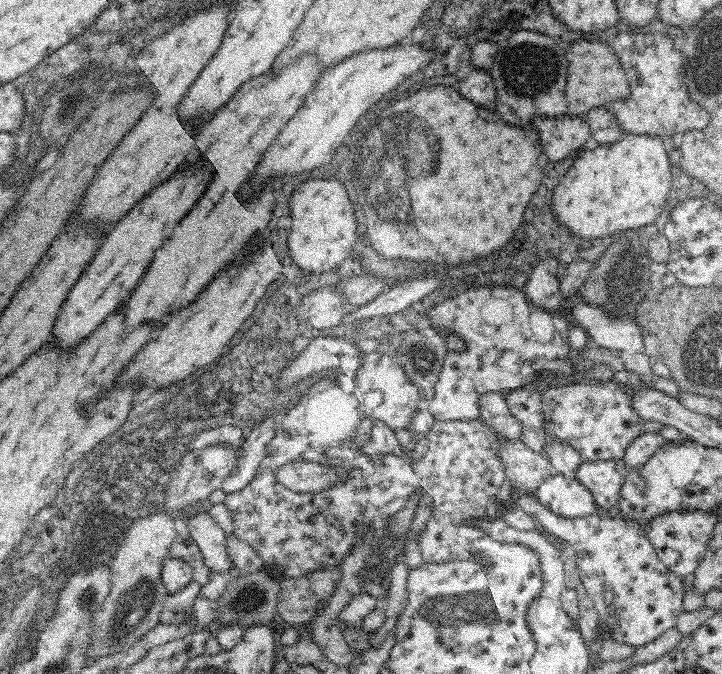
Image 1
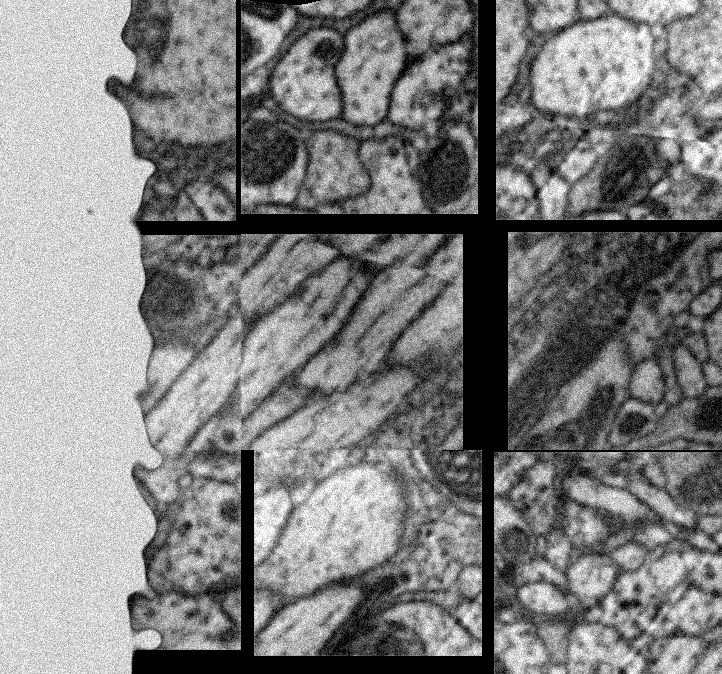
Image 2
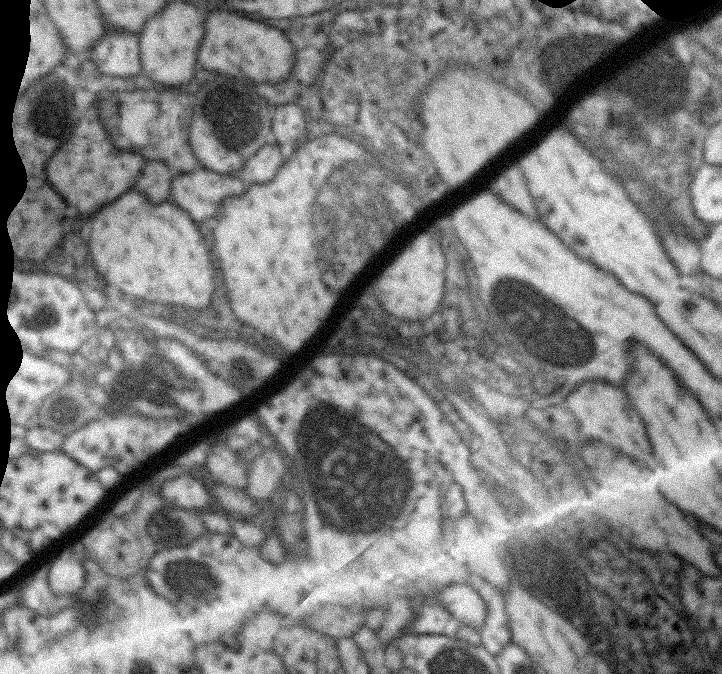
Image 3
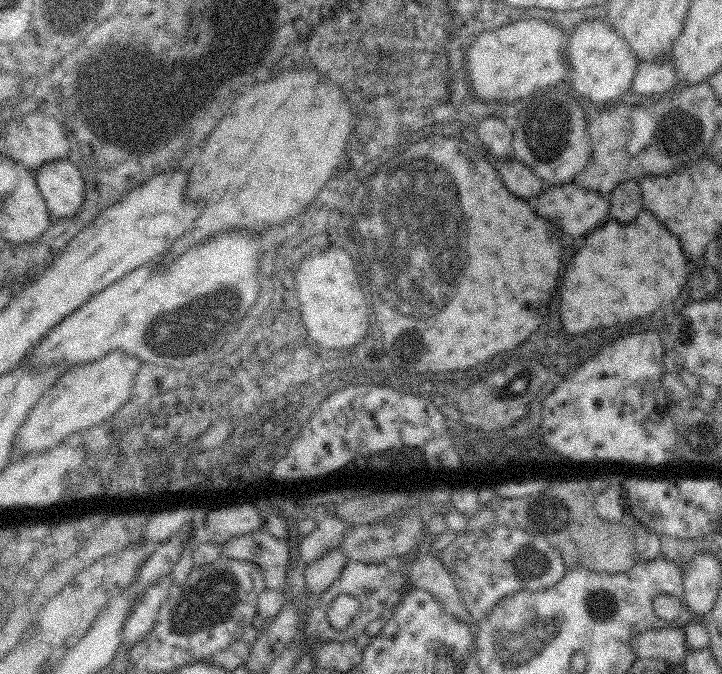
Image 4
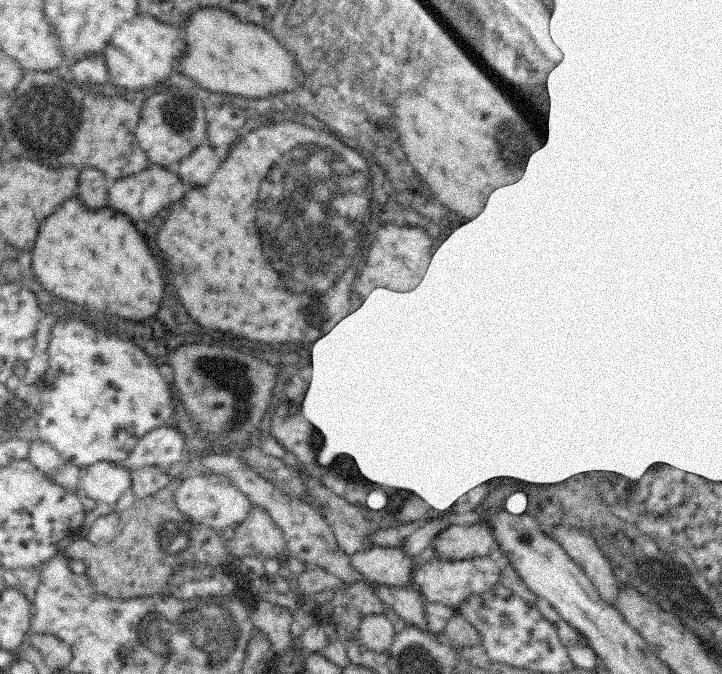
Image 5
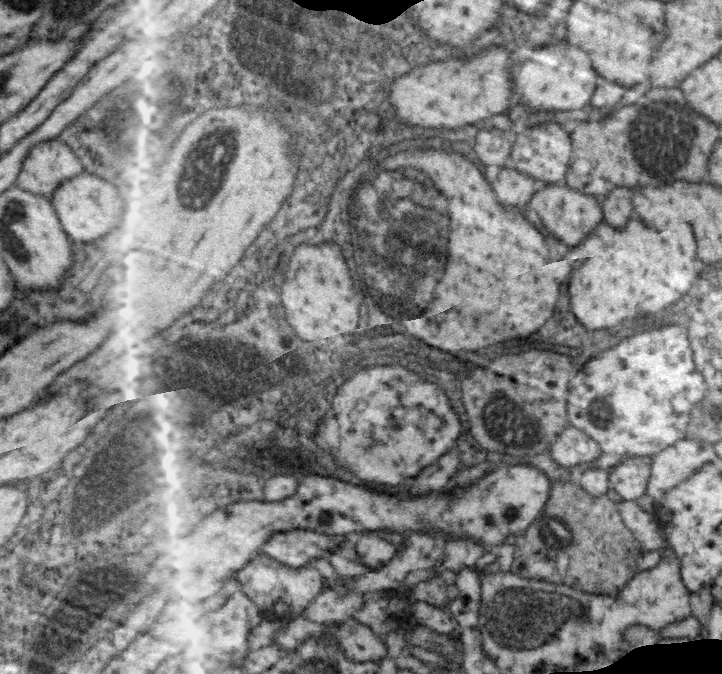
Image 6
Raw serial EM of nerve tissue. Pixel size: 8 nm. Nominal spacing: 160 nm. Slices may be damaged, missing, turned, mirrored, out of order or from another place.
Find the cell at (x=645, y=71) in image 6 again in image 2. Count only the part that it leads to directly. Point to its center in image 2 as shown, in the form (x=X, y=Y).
(x=439, y=14)

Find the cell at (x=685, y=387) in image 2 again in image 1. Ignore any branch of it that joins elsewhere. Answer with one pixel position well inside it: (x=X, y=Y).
(x=212, y=541)

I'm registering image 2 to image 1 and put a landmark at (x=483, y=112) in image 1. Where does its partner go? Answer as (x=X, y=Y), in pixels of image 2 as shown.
(x=470, y=628)

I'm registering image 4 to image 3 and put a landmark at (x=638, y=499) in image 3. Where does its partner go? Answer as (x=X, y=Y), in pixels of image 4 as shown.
(x=50, y=452)

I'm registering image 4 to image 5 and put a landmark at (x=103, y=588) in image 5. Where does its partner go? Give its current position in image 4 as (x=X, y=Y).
(x=613, y=572)

